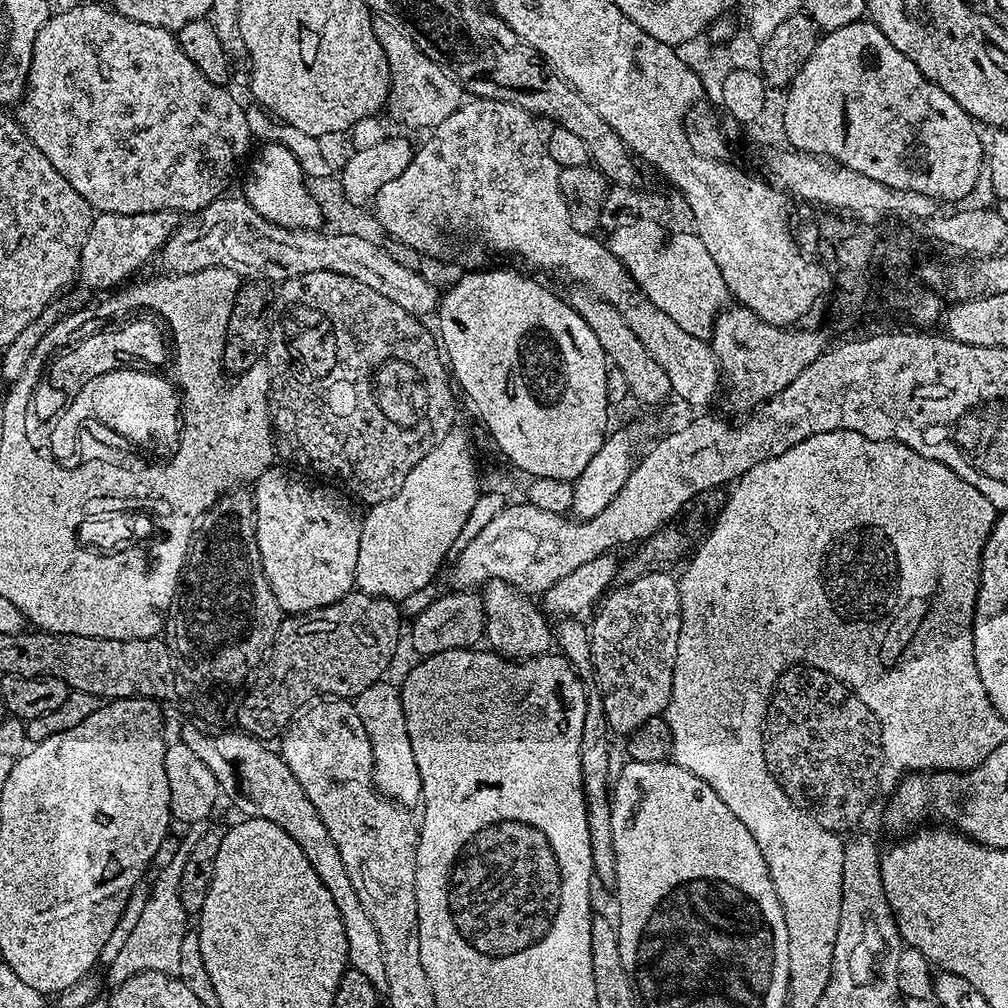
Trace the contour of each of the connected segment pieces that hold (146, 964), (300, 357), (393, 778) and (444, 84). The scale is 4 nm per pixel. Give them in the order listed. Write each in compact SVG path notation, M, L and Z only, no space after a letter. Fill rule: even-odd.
M176 852L164 864L164 869L157 874L156 880L151 881L151 892L134 930L123 943L118 958L114 958L111 964L107 965L106 972L112 979L113 985L126 982L139 972L167 972L169 974L179 973L180 954L182 950L182 938L185 932L189 931L189 913L184 911L180 895L178 894L178 882L182 878L182 866L184 865L185 853Z
M311 272L305 276L295 276L292 280L285 280L279 285L279 288L280 297L278 297L277 300L275 297L270 304L270 327L268 330L268 351L266 353L266 367L272 372L270 393L271 426L274 429L279 453L281 450L286 459L293 460L294 463L301 464L302 467L309 468L312 472L317 472L317 474L320 475L317 477L323 478L325 481L331 482L333 485L341 484L341 486L336 486L343 489L345 493L347 493L346 491L353 492L353 494L364 503L364 506L386 502L394 494L398 494L402 482L406 482L406 474L410 474L410 470L414 470L414 466L418 466L418 462L422 462L422 458L426 458L426 454L430 454L430 450L434 450L434 446L438 446L444 440L449 439L450 433L454 428L454 425L452 425L456 420L456 396L452 393L452 388L454 390L454 384L450 379L449 369L446 367L445 361L442 359L442 352L438 347L437 337L433 335L433 333L432 336L428 333L428 328L424 325L425 321L423 319L413 316L412 313L407 312L406 310L402 310L402 306L390 302L390 298L382 298L382 294L378 294L378 290L370 290L370 286L362 286L362 282L358 282L346 274L338 274L337 272Z
M381 682L366 686L355 698L358 718L366 726L366 734L372 739L372 780L383 796L395 800L409 810L421 803L422 778L418 774L418 762L414 762L414 750L410 747L410 734L406 734L406 718L402 710L399 687Z
M383 14L373 15L374 38L378 38L378 46L386 54L388 63L388 103L386 112L389 112L400 124L408 128L437 128L462 103L460 97L461 85L441 65L432 61L431 56L422 54L413 42L409 29L393 17Z

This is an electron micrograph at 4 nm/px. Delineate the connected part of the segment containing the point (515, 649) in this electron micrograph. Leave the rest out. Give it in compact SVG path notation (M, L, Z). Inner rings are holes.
M489 580L483 585L482 599L484 640L491 651L505 656L508 660L529 660L532 656L545 655L553 647L553 625L549 617L538 607L537 601L536 604L532 601L535 599L529 598L525 593L501 580Z

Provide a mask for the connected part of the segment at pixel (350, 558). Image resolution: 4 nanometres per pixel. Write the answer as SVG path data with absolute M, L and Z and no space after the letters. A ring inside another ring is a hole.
M271 466L255 478L256 488L251 489L252 504L256 508L258 554L262 554L262 566L270 582L270 590L274 590L274 598L278 598L278 606L284 614L330 606L330 602L338 602L338 598L353 591L356 582L361 521L358 516L356 520L351 506L340 500L339 491L333 490L327 483L316 483L320 484L291 480L282 469Z

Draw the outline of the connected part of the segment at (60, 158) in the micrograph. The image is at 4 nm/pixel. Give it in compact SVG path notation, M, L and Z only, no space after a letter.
M76 4L73 8L68 8L65 12L58 13L57 16L56 13L49 15L48 21L42 26L42 30L38 30L36 41L32 47L32 61L28 70L26 87L22 99L15 105L14 119L19 124L20 129L26 134L26 138L30 138L30 142L34 142L34 146L38 146L38 150L42 150L42 154L46 154L46 159L50 162L50 166L54 166L54 170L58 170L58 174L62 174L62 178L66 178L66 182L70 182L70 186L74 186L74 190L78 190L78 194L82 194L82 198L86 198L86 202L92 208L93 213L150 214L151 212L175 212L177 214L196 214L199 213L200 209L210 206L210 202L214 202L219 196L223 196L229 191L228 179L235 174L236 167L240 164L240 159L247 154L248 143L252 144L254 140L250 127L247 125L245 105L243 103L239 104L227 92L228 90L223 84L210 82L210 78L206 78L206 74L202 74L202 70L198 70L198 66L194 66L194 62L190 62L190 58L186 58L186 54L182 54L182 46L178 46L173 33L158 26L146 26L146 22L134 22L130 18L118 14L115 8L111 6L103 8L100 4Z

